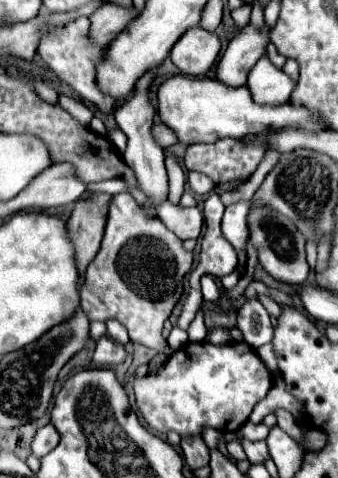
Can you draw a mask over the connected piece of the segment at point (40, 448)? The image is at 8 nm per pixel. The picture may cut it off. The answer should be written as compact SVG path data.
M46 424L46 426L44 426L44 428L40 428L40 430L38 430L38 434L34 436L32 452L34 452L38 458L42 458L42 456L46 456L50 450L54 450L54 448L56 448L58 440L60 440L60 436L58 436L56 428L54 428L52 424Z

